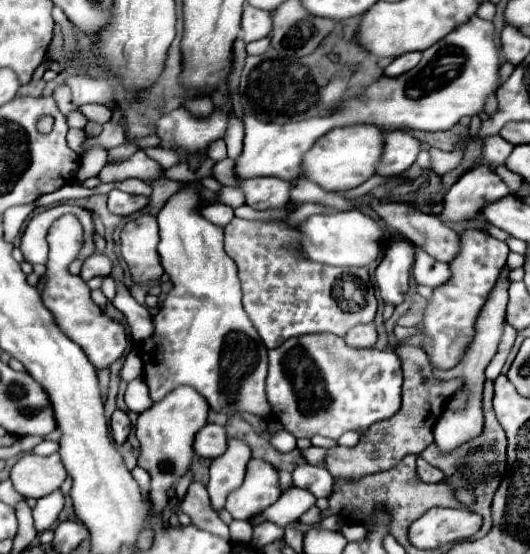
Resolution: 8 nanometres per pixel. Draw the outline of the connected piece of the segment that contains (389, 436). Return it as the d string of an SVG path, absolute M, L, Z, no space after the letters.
M396 343L394 353L402 361L404 371L404 383L402 383L402 407L396 415L390 419L374 423L358 441L354 447L332 447L332 449L318 449L308 447L302 451L306 461L310 465L320 465L332 473L332 477L344 477L344 479L360 479L362 475L386 471L394 467L394 461L400 461L402 455L420 455L434 439L432 439L432 427L436 419L440 417L440 407L446 405L446 401L456 393L460 387L460 379L452 381L440 381L432 375L428 363L424 361L424 351L414 345Z

